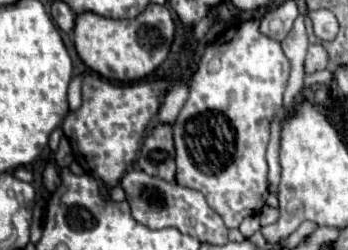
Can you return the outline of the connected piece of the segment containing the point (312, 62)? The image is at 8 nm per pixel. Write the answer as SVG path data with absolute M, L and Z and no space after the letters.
M309 45L307 57L305 57L305 73L315 73L319 69L327 69L329 55L323 45Z

